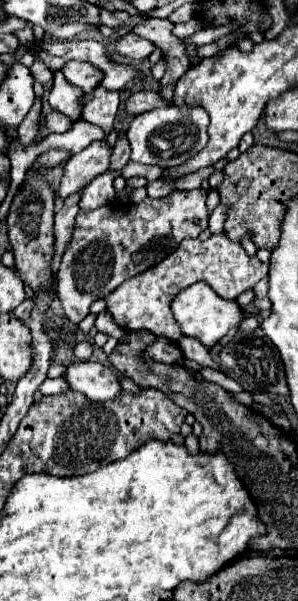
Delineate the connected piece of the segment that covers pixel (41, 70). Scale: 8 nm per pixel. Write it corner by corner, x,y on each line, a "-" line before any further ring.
30,50
30,53
34,56
34,63
30,67
34,80
42,84
51,82
53,79
53,72
51,72
47,66
36,56
35,50

